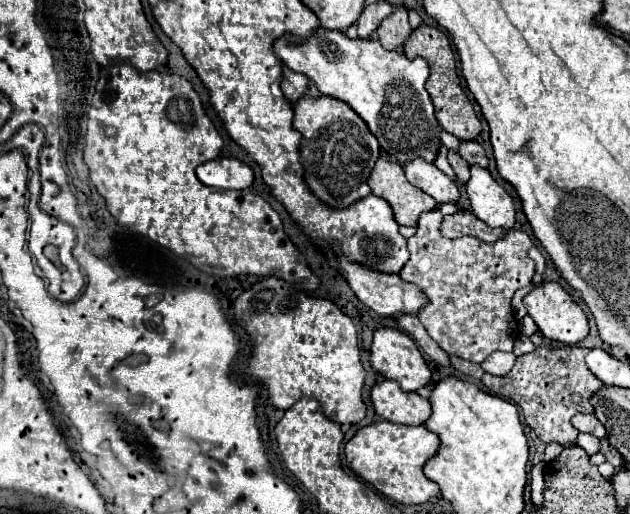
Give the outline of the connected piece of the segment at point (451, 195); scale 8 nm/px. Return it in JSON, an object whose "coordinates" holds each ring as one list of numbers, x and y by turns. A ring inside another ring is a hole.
{"coordinates":[[414,158,402,164,404,174,408,178,410,184,414,184,416,188,424,190,426,194,430,194,438,204,444,202,456,202,460,192,456,188,456,184,436,168,436,164,432,162,424,162,424,158]]}

